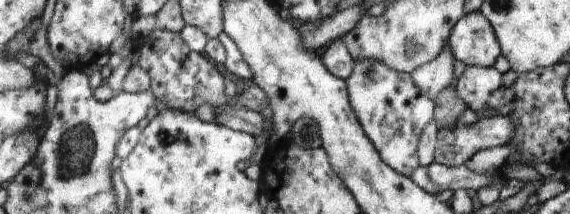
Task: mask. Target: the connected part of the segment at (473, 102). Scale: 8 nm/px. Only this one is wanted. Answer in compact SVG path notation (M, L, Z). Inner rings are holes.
M470 65L457 78L455 89L458 96L474 112L503 106L502 94L507 87L502 83L502 73L494 67Z

